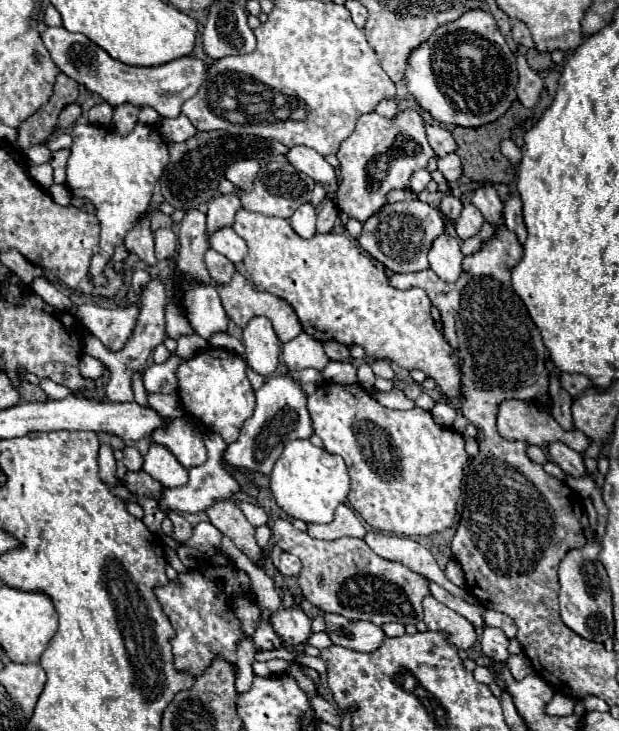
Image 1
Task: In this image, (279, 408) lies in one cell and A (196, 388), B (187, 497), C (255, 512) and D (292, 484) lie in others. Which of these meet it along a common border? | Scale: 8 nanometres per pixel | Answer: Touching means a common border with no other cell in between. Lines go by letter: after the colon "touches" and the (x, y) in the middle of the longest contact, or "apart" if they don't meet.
A: touches (246, 419)
B: touches (222, 456)
C: apart
D: touches (283, 448)

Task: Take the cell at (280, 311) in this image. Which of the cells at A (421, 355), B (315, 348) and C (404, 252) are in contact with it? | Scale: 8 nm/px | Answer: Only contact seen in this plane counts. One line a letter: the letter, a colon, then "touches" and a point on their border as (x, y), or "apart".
A: touches (281, 299)
B: touches (293, 338)
C: apart

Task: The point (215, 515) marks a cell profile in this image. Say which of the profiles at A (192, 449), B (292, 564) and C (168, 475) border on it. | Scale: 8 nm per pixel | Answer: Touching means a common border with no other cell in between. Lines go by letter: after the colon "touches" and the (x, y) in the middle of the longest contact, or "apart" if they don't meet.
A: apart
B: apart
C: apart

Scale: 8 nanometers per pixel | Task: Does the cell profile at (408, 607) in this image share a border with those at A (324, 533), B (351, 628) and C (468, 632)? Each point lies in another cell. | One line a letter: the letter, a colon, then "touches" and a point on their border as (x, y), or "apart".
A: touches (333, 539)
B: touches (353, 619)
C: touches (422, 606)

